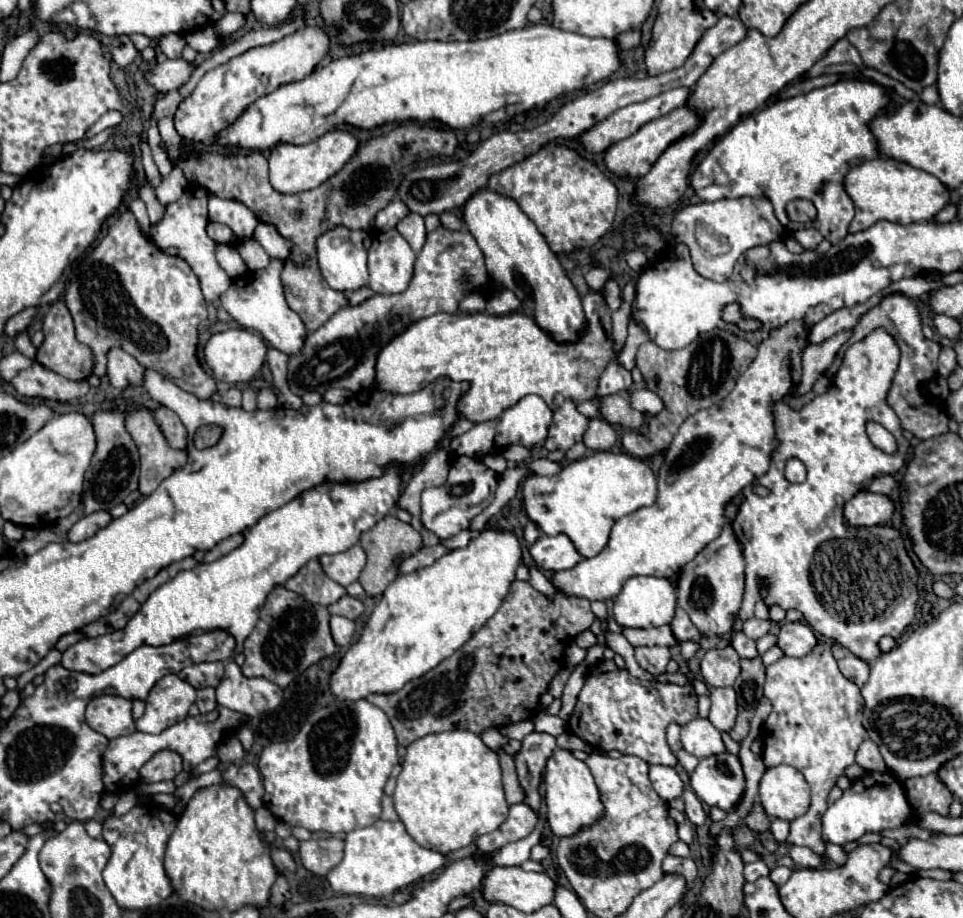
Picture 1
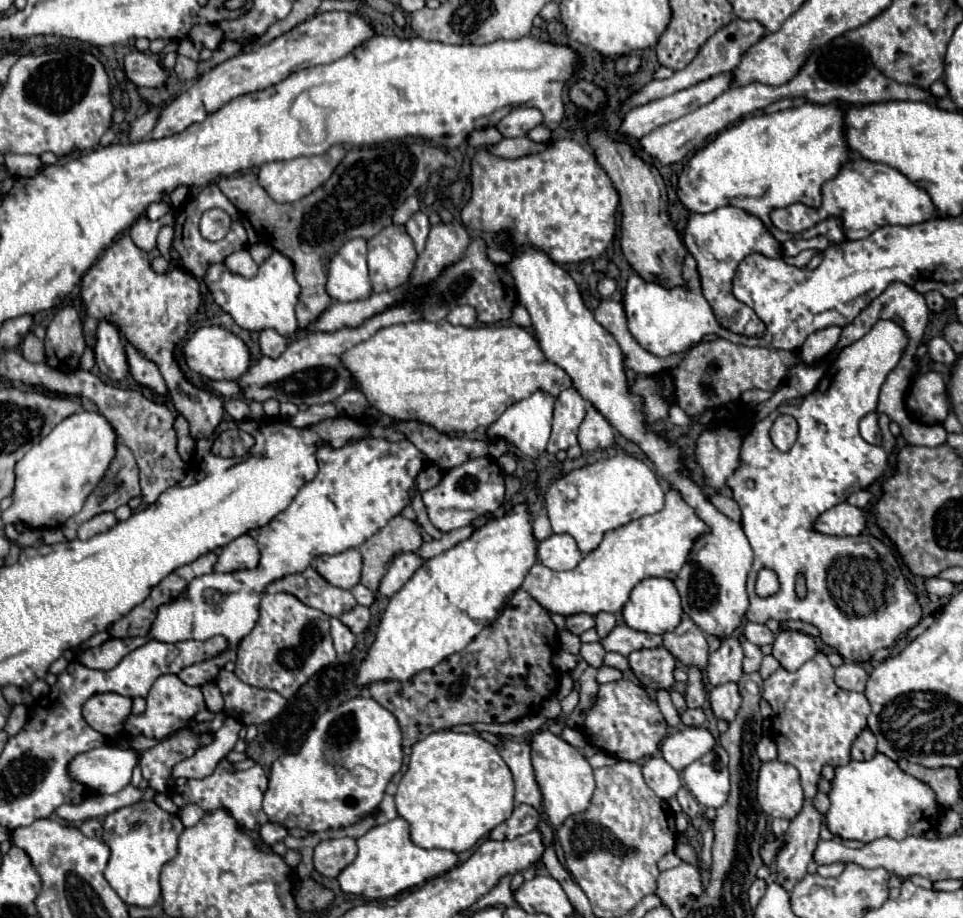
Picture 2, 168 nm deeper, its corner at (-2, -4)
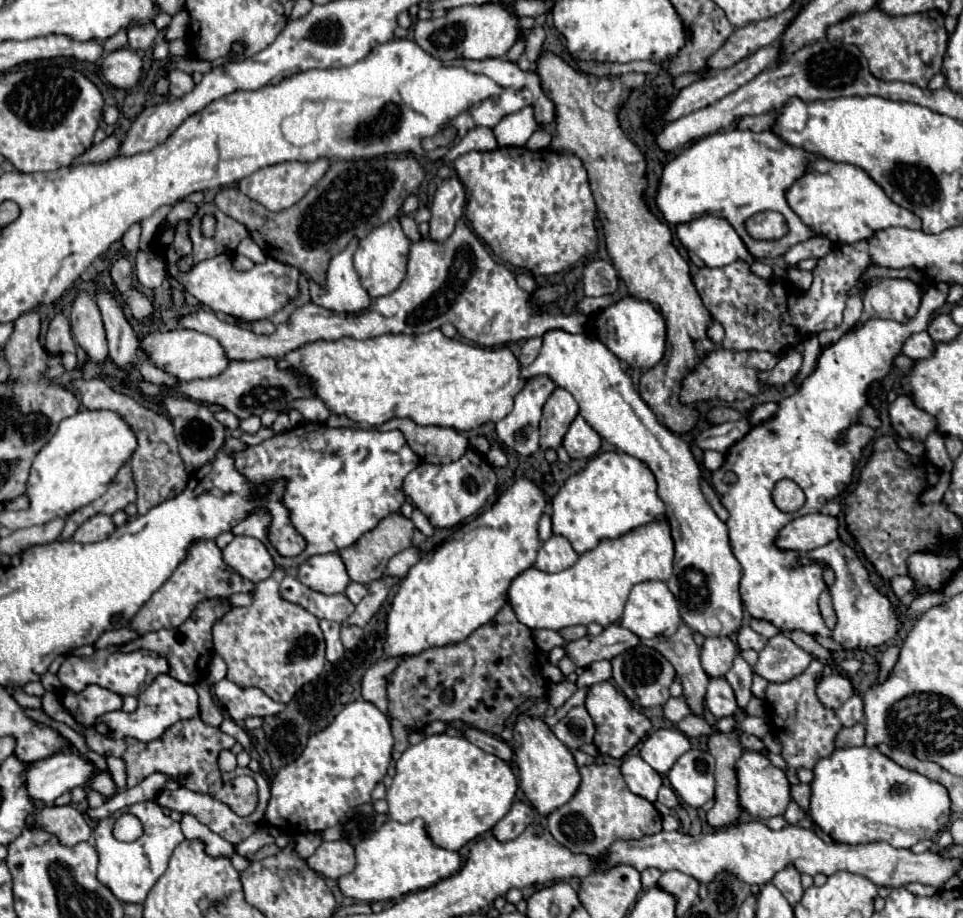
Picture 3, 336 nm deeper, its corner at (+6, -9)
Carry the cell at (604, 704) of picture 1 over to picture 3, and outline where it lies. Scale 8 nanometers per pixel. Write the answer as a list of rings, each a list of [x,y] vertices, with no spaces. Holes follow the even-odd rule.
[[[607,680],[589,686],[585,696],[585,708],[591,714],[597,728],[595,746],[601,746],[601,754],[609,754],[611,758],[623,758],[651,730],[651,722],[639,710],[635,710],[633,704]]]

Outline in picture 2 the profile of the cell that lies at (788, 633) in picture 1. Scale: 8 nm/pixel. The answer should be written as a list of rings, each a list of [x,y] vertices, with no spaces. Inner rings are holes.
[[[783,629],[777,633],[777,639],[773,643],[773,657],[781,663],[781,667],[789,671],[797,671],[815,653],[817,653],[817,645],[813,637],[799,631]]]

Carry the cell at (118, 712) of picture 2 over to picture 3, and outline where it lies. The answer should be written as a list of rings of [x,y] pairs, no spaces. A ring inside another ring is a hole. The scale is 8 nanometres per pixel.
[[[97,684],[87,686],[83,692],[65,690],[61,696],[61,702],[69,710],[69,714],[83,726],[93,726],[101,714],[119,710],[123,704],[119,694],[107,688],[101,688]]]

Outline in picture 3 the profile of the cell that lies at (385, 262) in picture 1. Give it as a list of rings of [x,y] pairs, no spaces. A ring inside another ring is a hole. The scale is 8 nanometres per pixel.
[[[397,218],[389,220],[385,226],[375,228],[369,236],[359,240],[359,248],[355,252],[355,270],[371,298],[387,296],[399,288],[399,284],[407,272],[409,246],[411,246],[411,240],[403,234]]]

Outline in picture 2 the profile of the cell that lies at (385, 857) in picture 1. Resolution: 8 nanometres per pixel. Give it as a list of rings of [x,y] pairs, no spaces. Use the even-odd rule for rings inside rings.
[[[401,817],[385,823],[385,825],[375,825],[373,829],[369,829],[365,835],[361,835],[357,839],[357,847],[359,847],[359,853],[355,857],[353,863],[349,863],[337,877],[339,881],[339,887],[343,893],[353,893],[353,895],[361,895],[361,897],[367,897],[367,899],[387,899],[387,897],[393,897],[405,889],[411,889],[411,887],[417,887],[445,871],[449,871],[455,863],[457,863],[457,855],[451,853],[451,851],[441,851],[441,849],[421,849],[417,845],[411,843],[409,839],[409,823]]]

